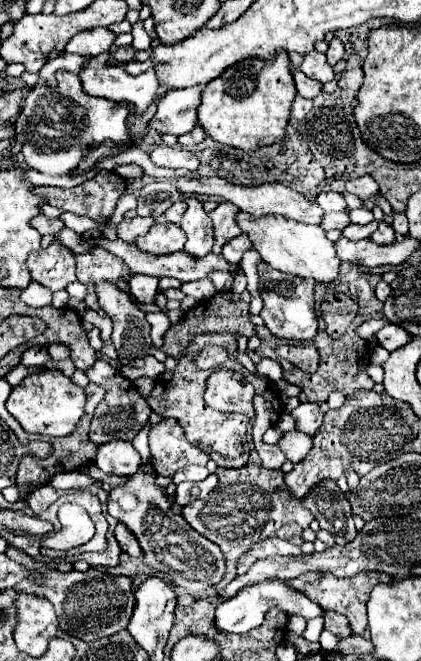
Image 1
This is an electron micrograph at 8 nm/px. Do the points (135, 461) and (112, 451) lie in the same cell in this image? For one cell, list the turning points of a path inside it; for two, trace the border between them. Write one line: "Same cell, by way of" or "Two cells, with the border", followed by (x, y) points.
Same cell, by way of (124, 457)

